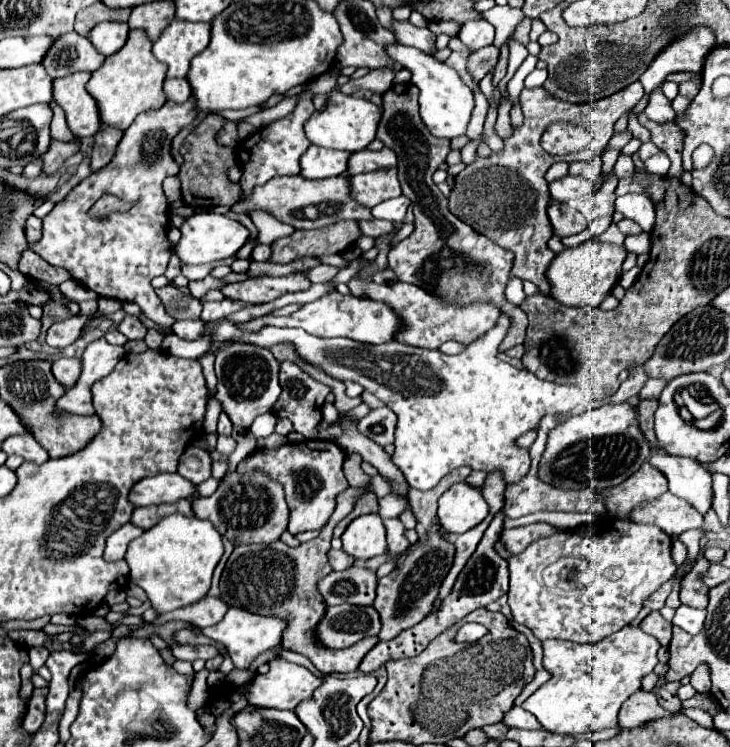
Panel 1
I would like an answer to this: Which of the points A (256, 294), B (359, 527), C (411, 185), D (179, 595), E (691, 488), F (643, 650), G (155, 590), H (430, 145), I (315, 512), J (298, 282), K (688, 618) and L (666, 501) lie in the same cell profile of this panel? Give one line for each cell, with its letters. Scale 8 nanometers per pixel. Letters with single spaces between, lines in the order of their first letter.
A J
B
C H
D G
E
F
I
K
L

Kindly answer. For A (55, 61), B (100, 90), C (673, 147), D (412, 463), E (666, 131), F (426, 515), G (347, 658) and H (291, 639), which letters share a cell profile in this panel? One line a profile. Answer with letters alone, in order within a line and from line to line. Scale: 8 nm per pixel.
A
B
C E
D
F
G H

